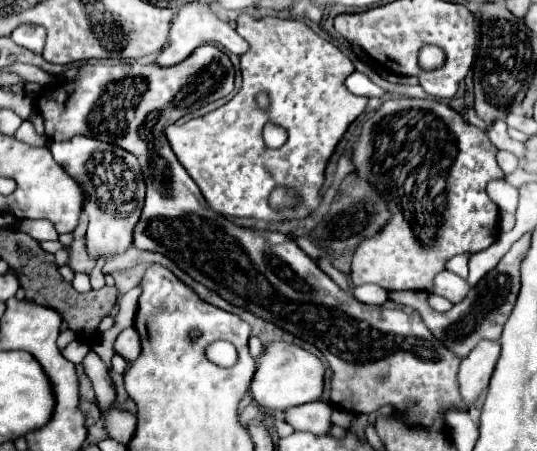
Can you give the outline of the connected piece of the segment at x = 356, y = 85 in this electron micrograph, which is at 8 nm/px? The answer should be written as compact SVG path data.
M353 72L347 80L345 80L345 86L353 92L353 94L359 94L359 96L383 96L385 90L381 90L377 84L373 84L365 74L361 72Z

